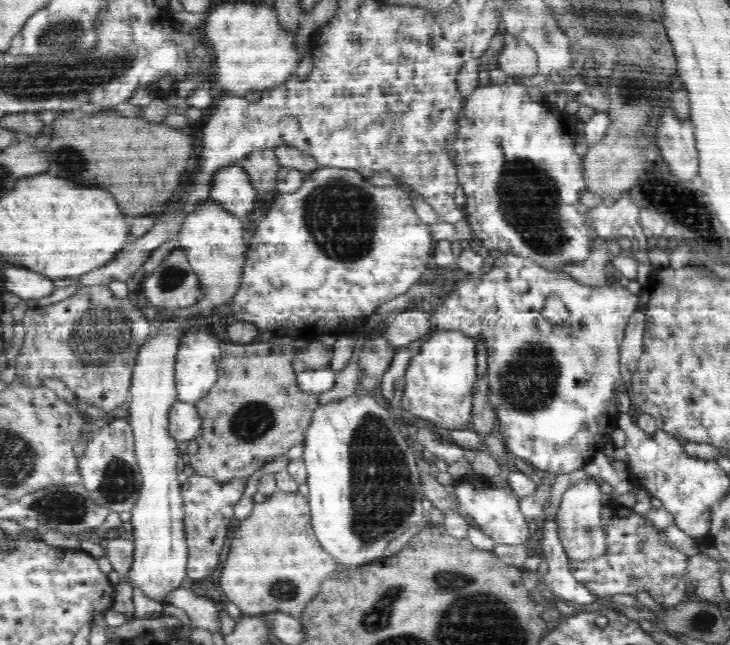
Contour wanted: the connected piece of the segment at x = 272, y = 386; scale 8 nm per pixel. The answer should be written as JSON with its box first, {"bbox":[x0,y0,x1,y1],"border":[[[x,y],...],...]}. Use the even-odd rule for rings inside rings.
{"bbox":[189,339,362,482],"border":[[[222,339],[220,349],[222,356],[218,381],[208,395],[194,405],[203,421],[203,431],[202,436],[197,438],[199,452],[192,456],[189,464],[196,475],[208,476],[218,482],[248,478],[259,468],[286,455],[292,447],[304,441],[304,432],[308,431],[314,412],[330,402],[353,396],[362,377],[358,356],[352,354],[346,368],[337,371],[335,386],[331,390],[321,394],[309,394],[298,387],[297,372],[292,366],[296,348],[290,347],[290,344],[278,346],[263,339],[258,343],[240,344]]]}

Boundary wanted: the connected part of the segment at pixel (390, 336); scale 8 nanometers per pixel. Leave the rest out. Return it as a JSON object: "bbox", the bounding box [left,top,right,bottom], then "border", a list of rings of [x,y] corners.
{"bbox":[384,307,431,350],"border":[[[414,307],[406,308],[390,317],[384,337],[394,345],[394,348],[400,350],[426,334],[431,334],[430,313],[422,307]]]}

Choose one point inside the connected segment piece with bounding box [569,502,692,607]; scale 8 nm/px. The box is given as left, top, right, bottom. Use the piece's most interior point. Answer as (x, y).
(638, 557)

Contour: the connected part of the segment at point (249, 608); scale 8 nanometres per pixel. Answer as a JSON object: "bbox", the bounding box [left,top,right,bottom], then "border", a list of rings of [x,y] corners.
{"bbox":[219,490,336,620],"border":[[[277,490],[264,502],[255,503],[251,516],[240,522],[233,536],[219,583],[228,600],[236,604],[245,616],[279,611],[300,620],[304,607],[319,594],[328,574],[336,571],[336,561],[314,536],[308,501],[298,492]]]}

